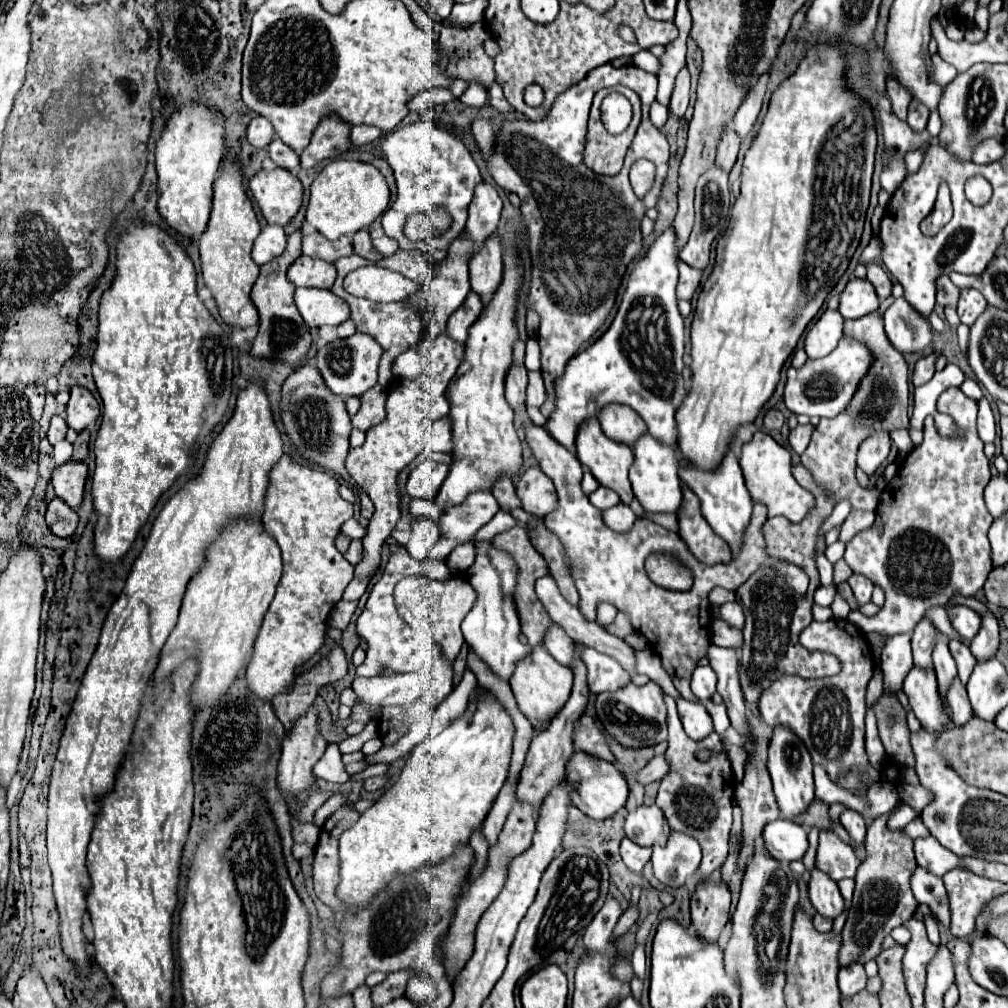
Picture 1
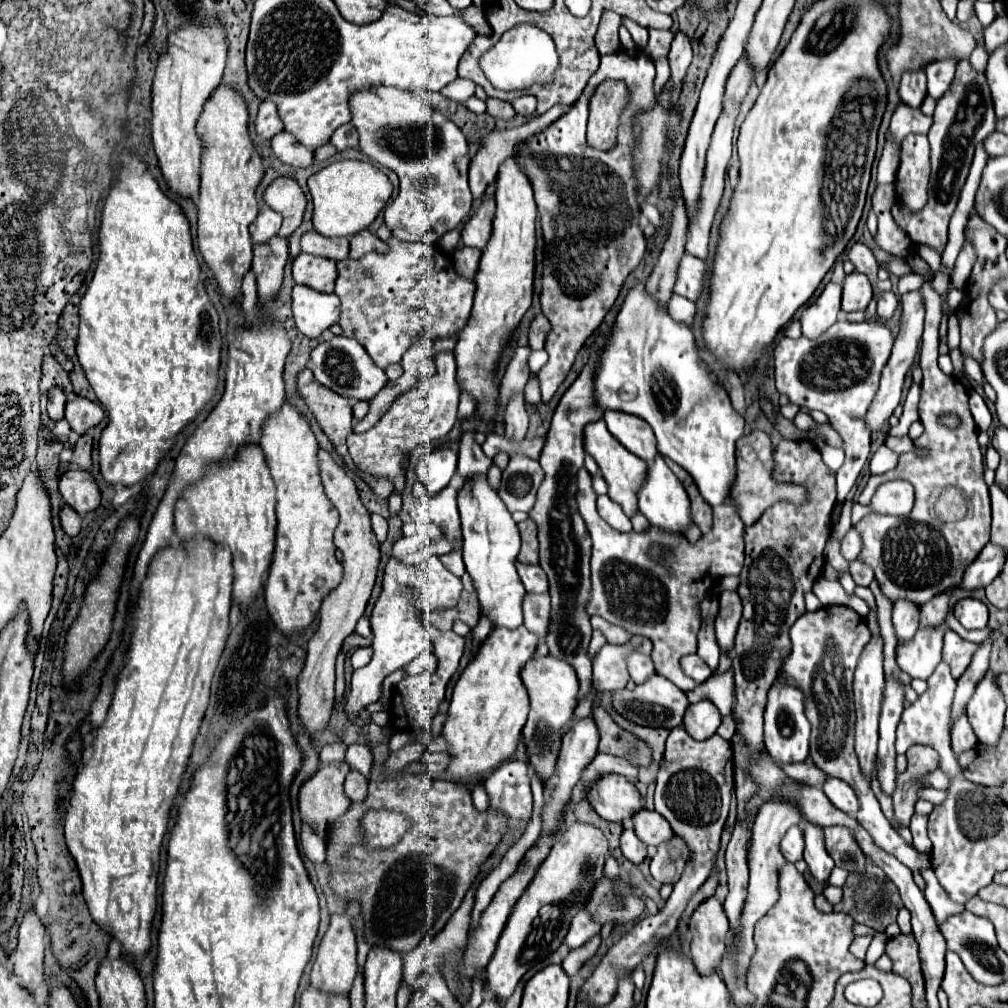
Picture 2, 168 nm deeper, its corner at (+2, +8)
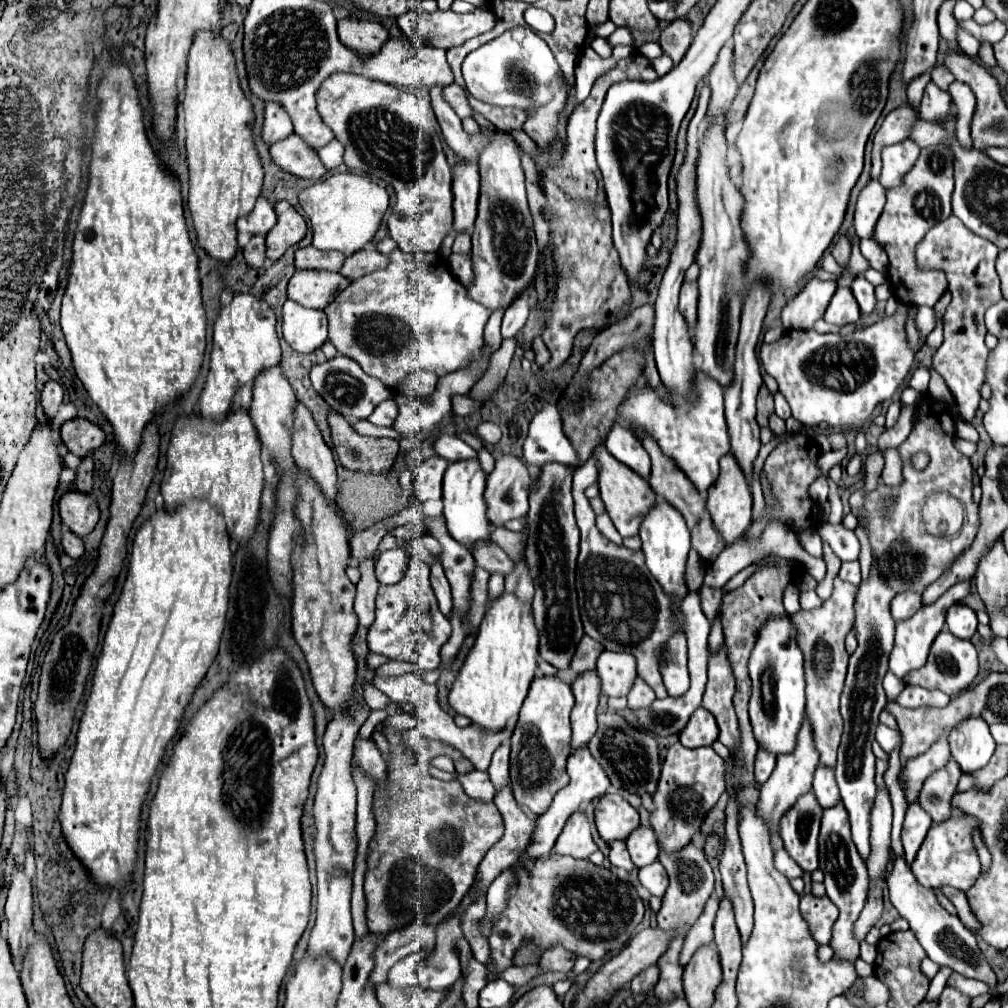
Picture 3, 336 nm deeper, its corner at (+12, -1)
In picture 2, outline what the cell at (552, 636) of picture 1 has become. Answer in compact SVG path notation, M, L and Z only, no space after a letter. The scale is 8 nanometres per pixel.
M525 593L523 597L523 617L525 617L525 627L529 627L529 631L533 631L535 635L539 635L539 639L545 637L547 631L547 623L549 623L549 595L535 595L535 593Z

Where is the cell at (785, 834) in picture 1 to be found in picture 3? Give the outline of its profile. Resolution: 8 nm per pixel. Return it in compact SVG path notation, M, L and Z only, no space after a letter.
M781 844L775 846L775 868L777 868L783 876L787 876L789 880L803 874L803 870L791 860L791 856L787 854L787 850L785 850Z

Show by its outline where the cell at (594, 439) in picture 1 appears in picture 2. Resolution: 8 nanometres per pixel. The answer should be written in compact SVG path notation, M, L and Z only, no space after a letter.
M603 419L585 427L585 451L589 455L593 455L599 469L603 471L603 477L605 477L605 481L609 485L609 497L615 503L621 505L621 509L625 511L627 517L633 517L639 511L639 507L637 507L637 491L641 489L641 485L645 481L647 463L643 459L639 459L637 455L633 455L631 451L627 451L625 447L621 447L621 443L609 433Z

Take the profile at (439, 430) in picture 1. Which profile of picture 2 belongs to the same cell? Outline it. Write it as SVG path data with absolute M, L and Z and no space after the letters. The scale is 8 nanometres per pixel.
M461 391L461 397L459 397L459 419L461 417L471 417L475 411L475 403L473 403L473 397L465 391Z

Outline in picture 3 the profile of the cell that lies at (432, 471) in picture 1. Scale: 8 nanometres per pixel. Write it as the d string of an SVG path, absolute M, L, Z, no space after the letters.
M431 456L423 460L415 476L415 498L419 504L441 498L441 482L447 466L449 462L443 460L441 456Z

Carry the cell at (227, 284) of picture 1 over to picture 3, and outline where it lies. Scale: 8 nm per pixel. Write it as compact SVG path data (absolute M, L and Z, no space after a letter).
M199 32L189 52L187 60L187 88L181 102L185 130L187 130L187 162L189 162L189 210L193 218L193 226L197 232L197 244L215 260L231 262L239 250L237 246L237 220L239 216L247 216L255 206L255 200L261 194L263 184L263 168L259 156L255 152L255 144L251 140L249 124L253 120L251 102L245 98L239 78L235 72L235 60L229 48L229 42L223 34L213 36L211 32Z

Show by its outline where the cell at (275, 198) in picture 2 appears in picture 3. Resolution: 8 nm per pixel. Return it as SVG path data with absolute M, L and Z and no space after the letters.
M281 200L273 208L277 214L277 224L267 234L267 258L269 260L281 258L283 252L289 246L297 244L307 232L307 224L303 216L291 204L287 204L287 200Z

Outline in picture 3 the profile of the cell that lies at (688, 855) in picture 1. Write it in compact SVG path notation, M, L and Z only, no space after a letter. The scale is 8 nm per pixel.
M659 860L639 868L639 880L653 896L663 896L667 890L667 872Z

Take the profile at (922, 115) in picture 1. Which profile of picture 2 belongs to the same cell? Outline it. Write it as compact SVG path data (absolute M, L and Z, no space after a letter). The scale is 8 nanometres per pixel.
M925 65L915 71L903 71L901 83L899 83L899 95L905 105L909 107L921 107L927 87L925 87Z

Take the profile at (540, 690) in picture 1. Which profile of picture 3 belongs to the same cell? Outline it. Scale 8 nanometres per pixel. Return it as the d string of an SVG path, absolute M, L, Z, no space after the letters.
M557 674L535 676L529 694L523 702L519 722L511 738L511 790L519 804L527 806L535 816L541 816L553 796L567 784L565 762L569 756L571 726L569 714L575 704L571 684L563 682Z

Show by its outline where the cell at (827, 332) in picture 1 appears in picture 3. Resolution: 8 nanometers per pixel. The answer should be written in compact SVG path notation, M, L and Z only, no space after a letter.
M813 278L795 298L787 302L781 312L783 326L787 330L811 330L817 320L823 318L829 300L837 288L837 282L821 282Z

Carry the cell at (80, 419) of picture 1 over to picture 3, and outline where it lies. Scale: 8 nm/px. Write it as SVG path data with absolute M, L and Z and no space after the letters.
M73 418L73 420L63 422L61 440L69 448L69 452L83 458L89 450L97 450L103 444L105 434L99 426L91 424L89 420Z

